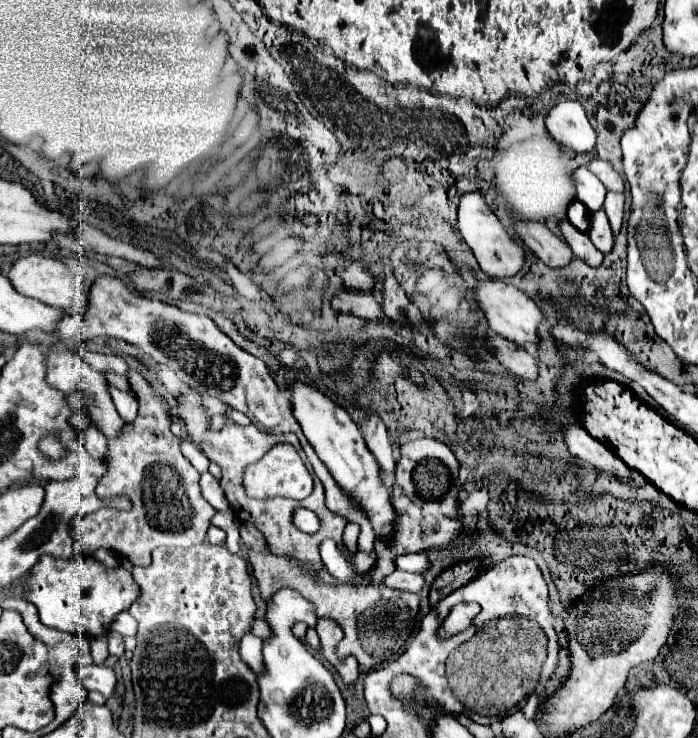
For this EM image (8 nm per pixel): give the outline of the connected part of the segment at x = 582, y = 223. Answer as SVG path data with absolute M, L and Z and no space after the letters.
M573 200L571 206L567 208L567 218L575 228L579 228L581 232L587 232L589 220L591 220L591 212L587 210L587 206L583 206L583 202Z

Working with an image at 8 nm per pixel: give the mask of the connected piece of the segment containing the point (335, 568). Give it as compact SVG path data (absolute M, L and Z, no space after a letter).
M331 538L321 542L319 554L321 554L321 560L323 560L323 564L328 568L330 574L347 584L363 584L369 576L367 572L363 572L363 574L357 572L355 564L345 554L345 550L337 542L331 542Z

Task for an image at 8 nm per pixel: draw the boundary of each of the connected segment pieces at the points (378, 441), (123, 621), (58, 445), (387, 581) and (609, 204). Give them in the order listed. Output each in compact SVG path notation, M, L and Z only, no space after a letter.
M371 414L359 422L359 428L367 442L367 448L377 458L379 466L383 466L383 472L391 474L395 470L395 456L393 456L393 448L391 448L389 436L387 436L387 428L381 422L381 418Z
M123 612L119 616L119 622L113 622L111 626L115 632L119 632L121 636L135 636L137 634L137 622L129 612Z
M43 434L41 442L39 442L39 452L51 462L55 462L63 454L67 454L67 450L63 450L63 442L59 442L59 438L55 438L53 434Z
M397 568L397 576L387 576L383 578L385 586L399 588L399 590L409 590L409 592L419 592L425 586L425 578L421 574L411 574L405 570Z
M607 192L603 208L605 208L605 214L607 214L609 222L611 222L613 234L619 234L619 228L623 224L623 202L625 202L623 194L619 194L619 192Z

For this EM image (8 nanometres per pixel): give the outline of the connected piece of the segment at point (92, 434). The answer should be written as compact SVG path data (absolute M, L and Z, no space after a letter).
M89 426L89 428L85 430L83 446L85 446L85 450L87 450L93 458L105 460L105 456L107 456L107 440L105 440L105 436L103 436L95 426Z

